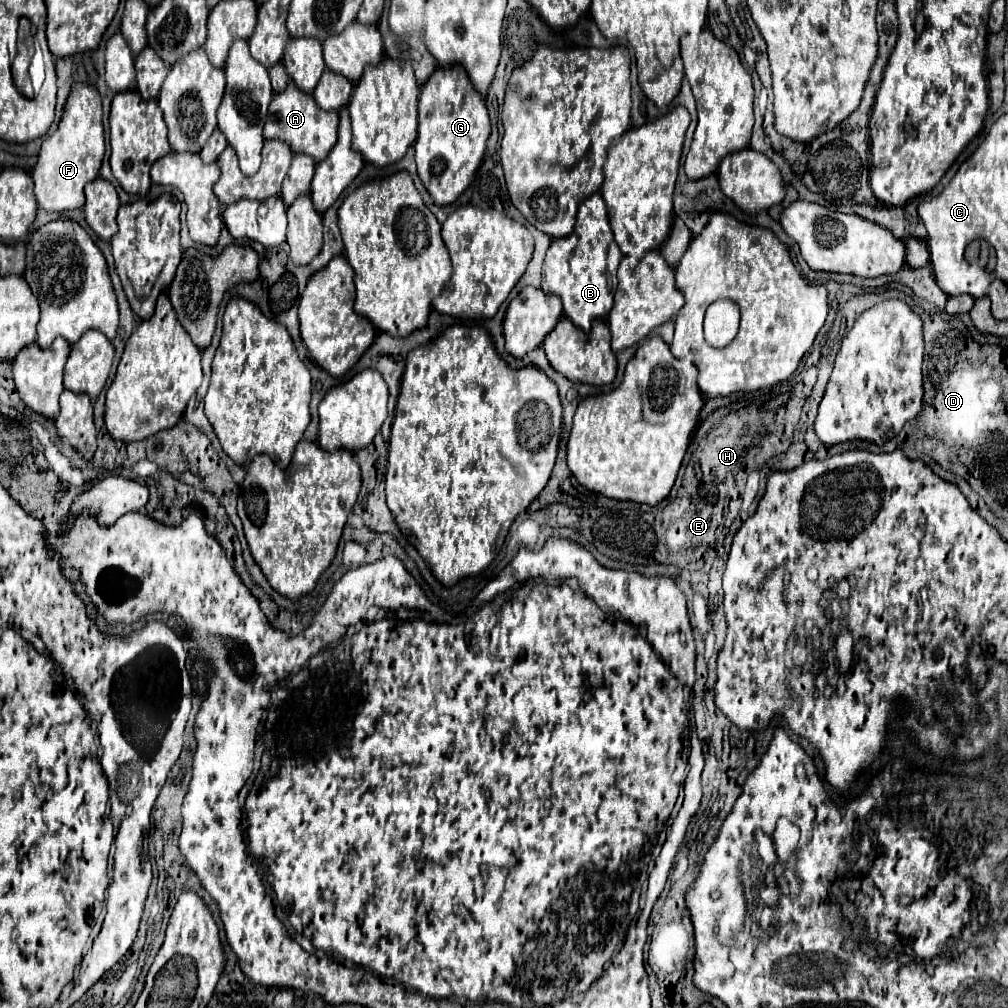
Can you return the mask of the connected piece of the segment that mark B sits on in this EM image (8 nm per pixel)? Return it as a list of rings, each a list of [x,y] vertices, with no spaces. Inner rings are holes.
[[[596,192],[580,204],[574,232],[566,238],[552,240],[550,248],[546,250],[542,268],[542,290],[560,296],[564,304],[564,314],[584,332],[590,332],[592,322],[608,316],[614,304],[614,292],[618,284],[616,270],[620,260],[622,252],[614,242],[604,200]]]

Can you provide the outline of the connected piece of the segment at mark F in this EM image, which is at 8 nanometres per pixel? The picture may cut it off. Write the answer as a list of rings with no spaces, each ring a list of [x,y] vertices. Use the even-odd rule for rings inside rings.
[[[74,84],[58,130],[42,142],[38,164],[32,172],[38,206],[46,212],[66,212],[84,206],[84,186],[98,176],[104,158],[104,128],[100,94],[90,84]]]

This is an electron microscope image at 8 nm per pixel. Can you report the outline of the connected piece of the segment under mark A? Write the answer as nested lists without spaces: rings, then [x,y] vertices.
[[[290,82],[288,88],[284,92],[276,94],[270,102],[268,120],[264,124],[264,138],[266,140],[282,140],[296,154],[308,154],[316,162],[320,162],[322,158],[328,156],[328,152],[334,148],[334,144],[338,140],[338,122],[340,122],[338,112],[326,112],[326,110],[318,108],[312,94],[298,90]]]

